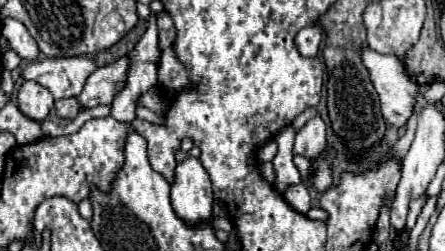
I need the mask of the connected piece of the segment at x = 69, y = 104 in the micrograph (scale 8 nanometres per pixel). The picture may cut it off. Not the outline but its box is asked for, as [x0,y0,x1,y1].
[54,97,80,119]

